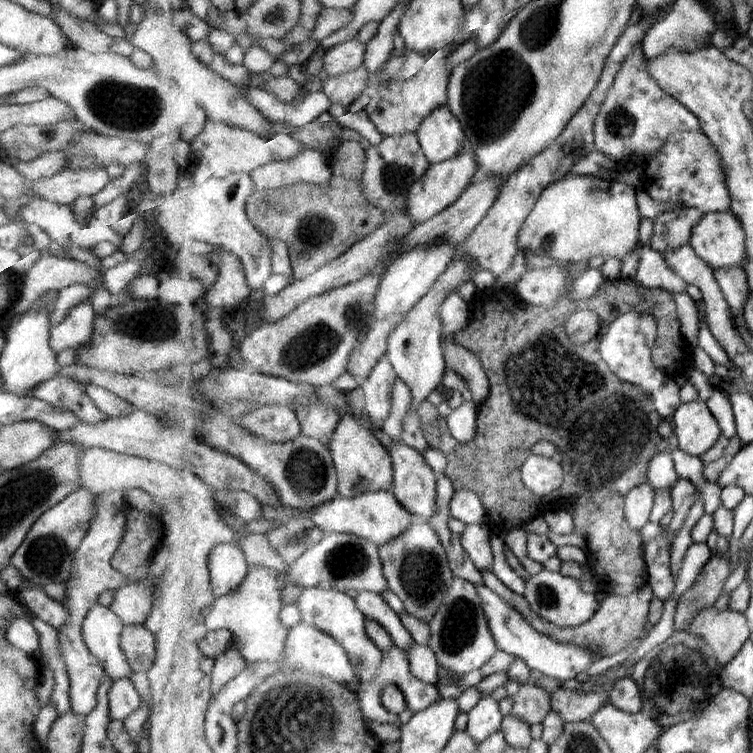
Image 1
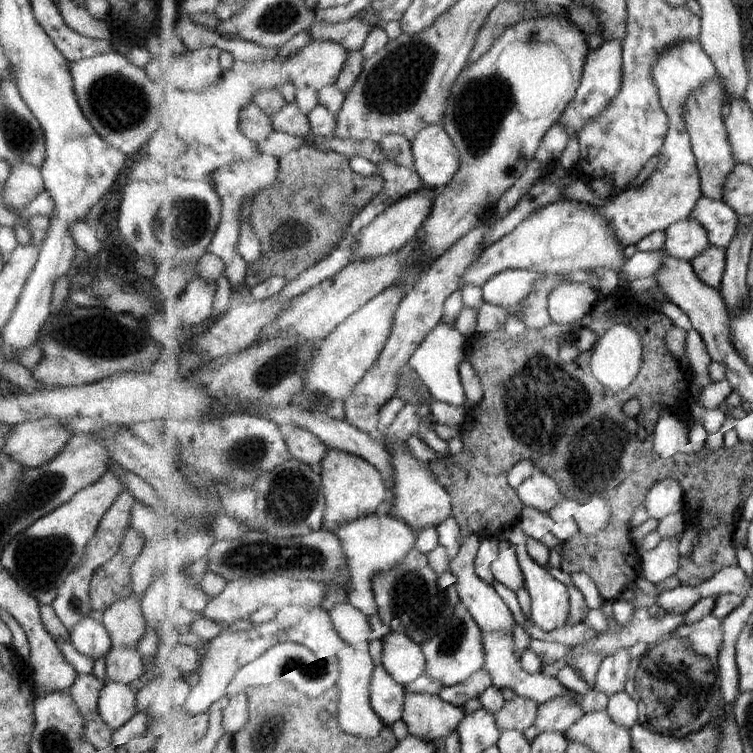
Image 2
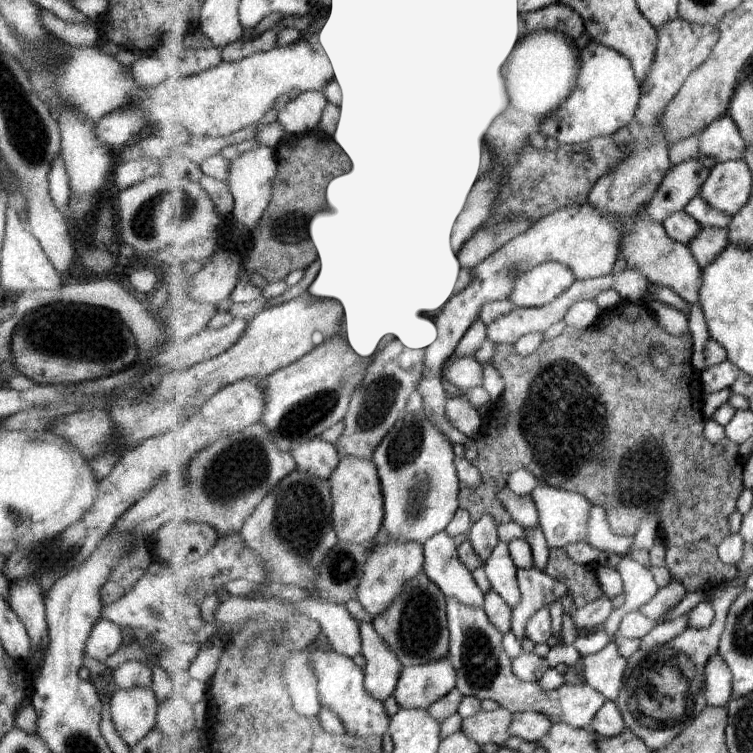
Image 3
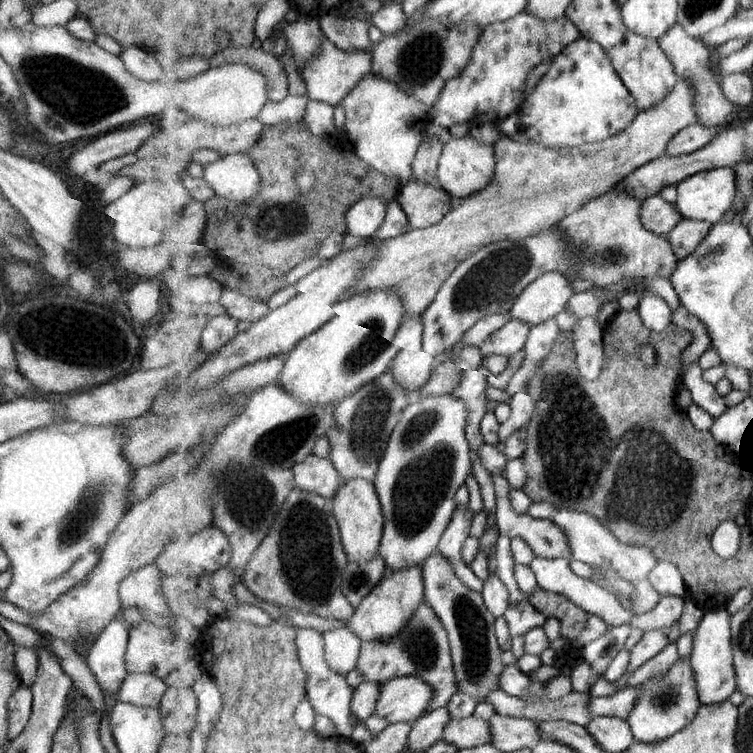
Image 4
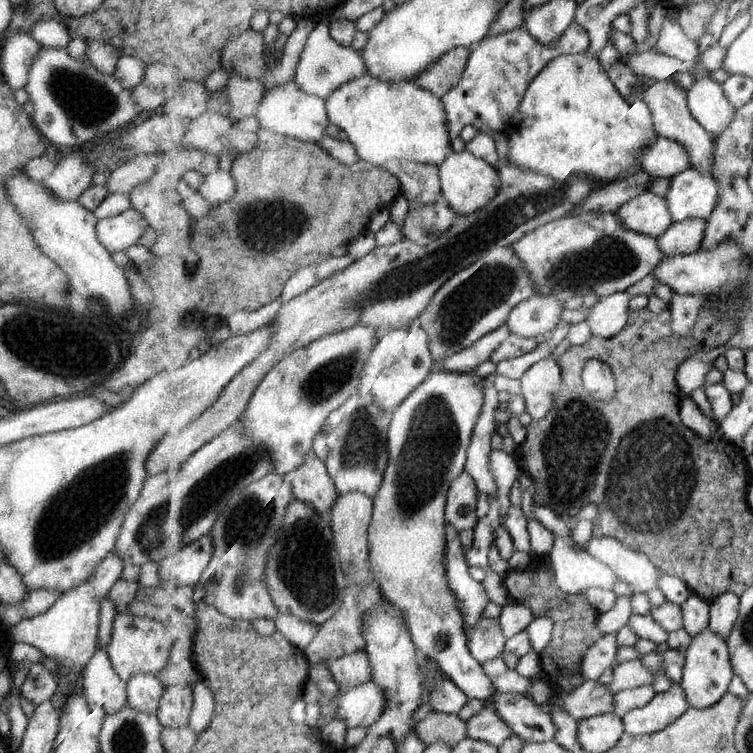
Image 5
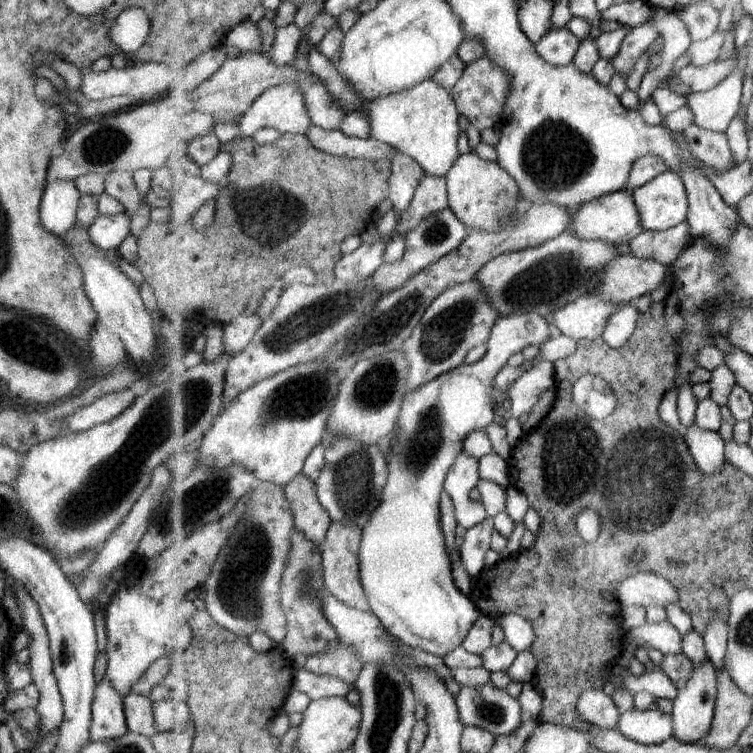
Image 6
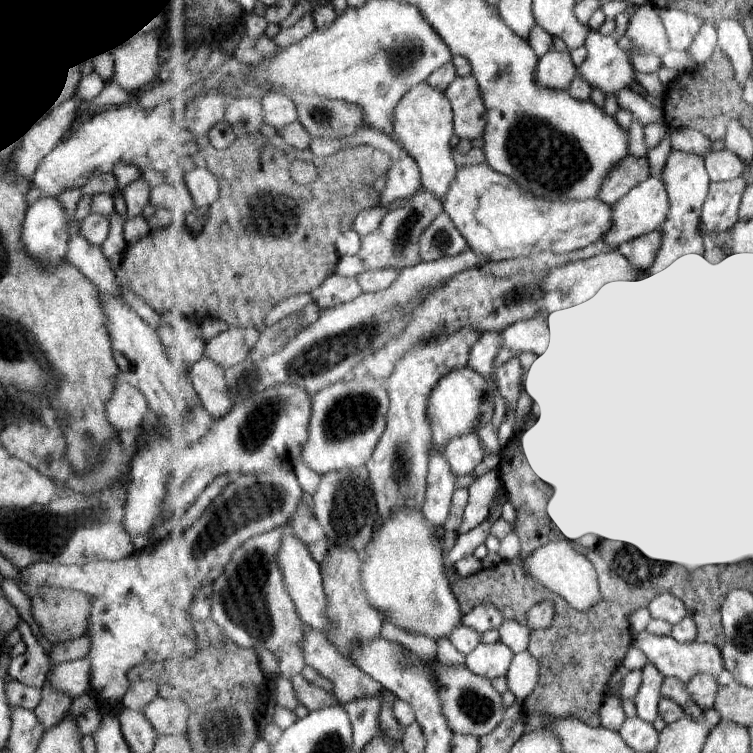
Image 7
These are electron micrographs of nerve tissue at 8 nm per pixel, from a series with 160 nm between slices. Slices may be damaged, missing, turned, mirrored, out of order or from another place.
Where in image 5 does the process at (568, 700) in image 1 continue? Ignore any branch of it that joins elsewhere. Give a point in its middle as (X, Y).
(488, 726)

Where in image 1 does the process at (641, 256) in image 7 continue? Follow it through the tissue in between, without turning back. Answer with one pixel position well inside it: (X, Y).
(733, 280)

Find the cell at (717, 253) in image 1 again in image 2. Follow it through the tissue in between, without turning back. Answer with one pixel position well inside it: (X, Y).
(686, 240)

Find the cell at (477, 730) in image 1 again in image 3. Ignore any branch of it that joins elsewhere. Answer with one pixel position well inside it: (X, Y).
(456, 752)

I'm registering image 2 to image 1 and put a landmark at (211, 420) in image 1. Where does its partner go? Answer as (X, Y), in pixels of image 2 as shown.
(194, 429)

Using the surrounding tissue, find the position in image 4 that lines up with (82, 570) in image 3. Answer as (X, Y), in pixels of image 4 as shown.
(88, 572)

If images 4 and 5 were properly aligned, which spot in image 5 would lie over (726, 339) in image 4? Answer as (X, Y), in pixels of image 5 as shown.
(737, 336)

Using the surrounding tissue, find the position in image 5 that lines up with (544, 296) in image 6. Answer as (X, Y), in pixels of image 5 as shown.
(549, 291)

